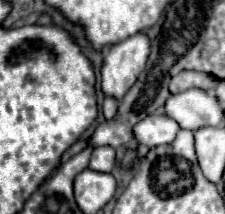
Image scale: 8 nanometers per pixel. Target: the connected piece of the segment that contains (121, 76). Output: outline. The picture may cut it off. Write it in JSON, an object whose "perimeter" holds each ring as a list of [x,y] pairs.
{"perimeter":[[[134,34],[108,48],[100,76],[102,92],[108,98],[120,100],[128,88],[138,80],[150,54],[150,40],[146,34]]]}

